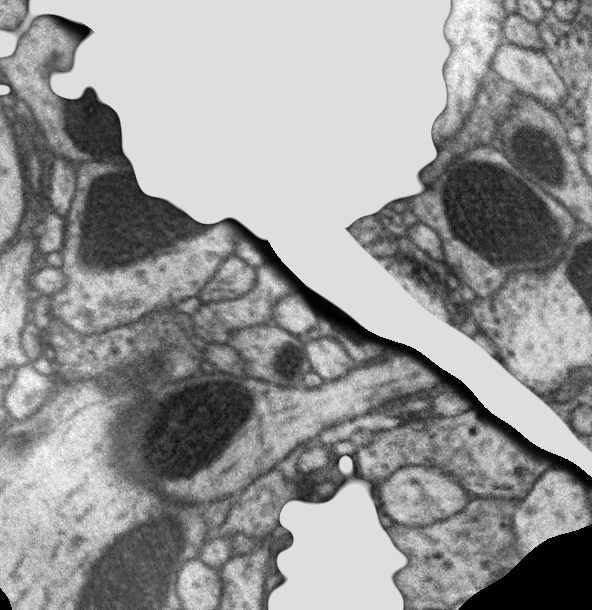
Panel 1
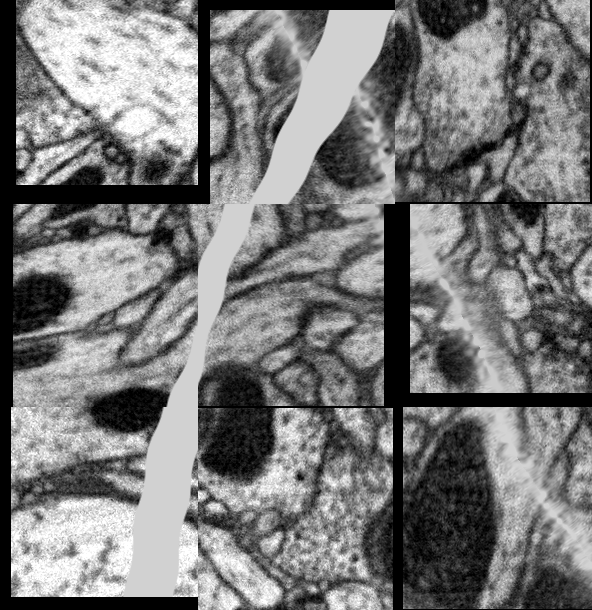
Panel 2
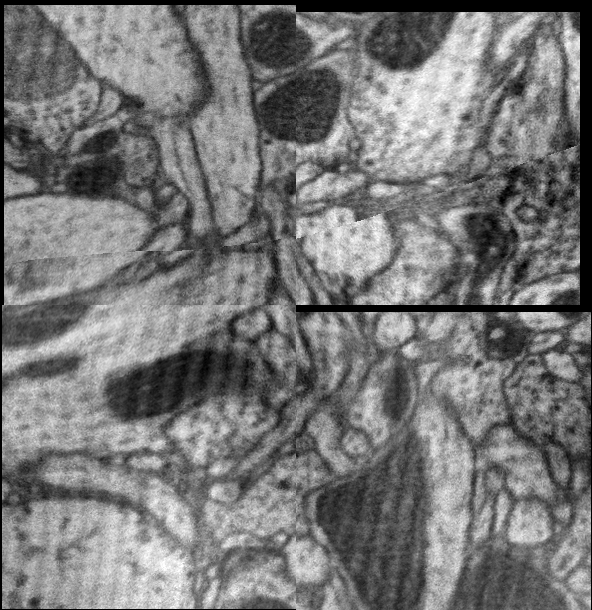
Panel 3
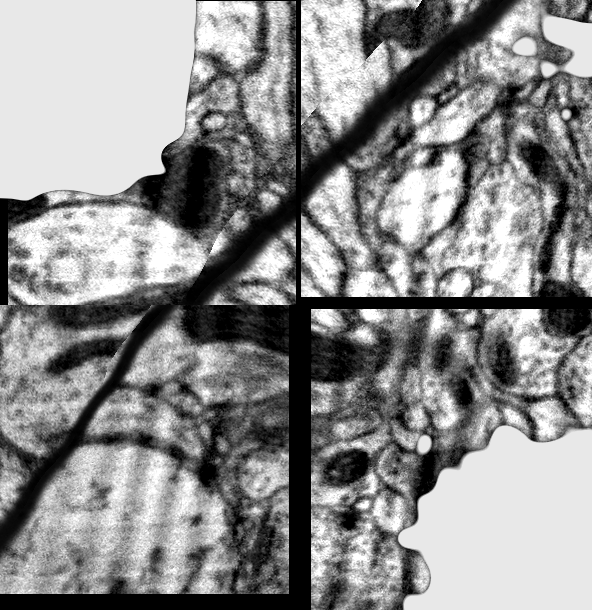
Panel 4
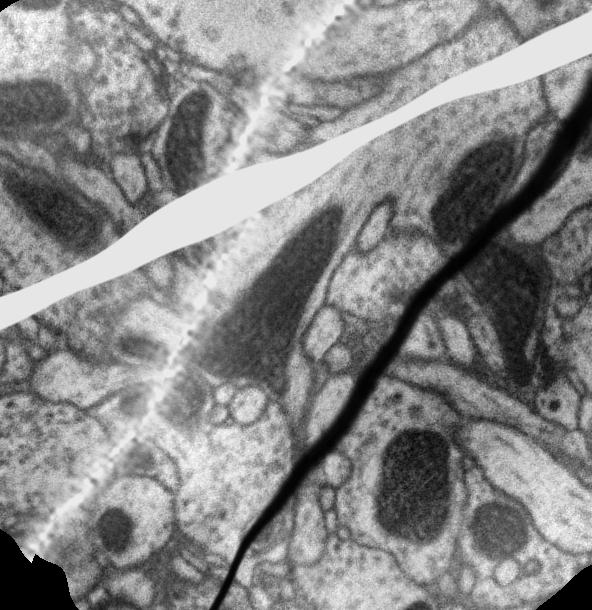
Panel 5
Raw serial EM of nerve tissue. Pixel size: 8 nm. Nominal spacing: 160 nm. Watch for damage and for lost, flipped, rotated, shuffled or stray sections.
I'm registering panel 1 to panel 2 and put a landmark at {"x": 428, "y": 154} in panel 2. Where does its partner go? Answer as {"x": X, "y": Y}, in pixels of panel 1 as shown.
{"x": 468, "y": 294}

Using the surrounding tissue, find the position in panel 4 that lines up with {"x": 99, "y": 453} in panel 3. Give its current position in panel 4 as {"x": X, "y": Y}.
{"x": 141, "y": 386}

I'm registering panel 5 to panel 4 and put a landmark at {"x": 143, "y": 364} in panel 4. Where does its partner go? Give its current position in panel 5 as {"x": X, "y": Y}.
{"x": 370, "y": 105}

